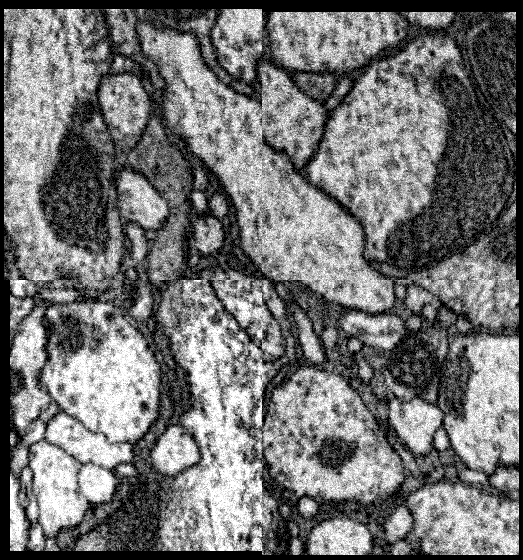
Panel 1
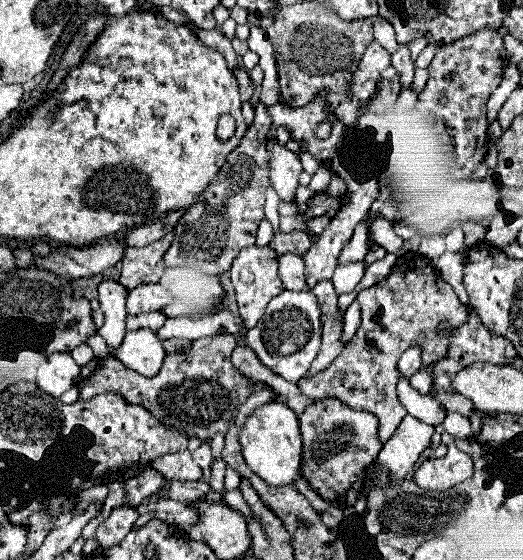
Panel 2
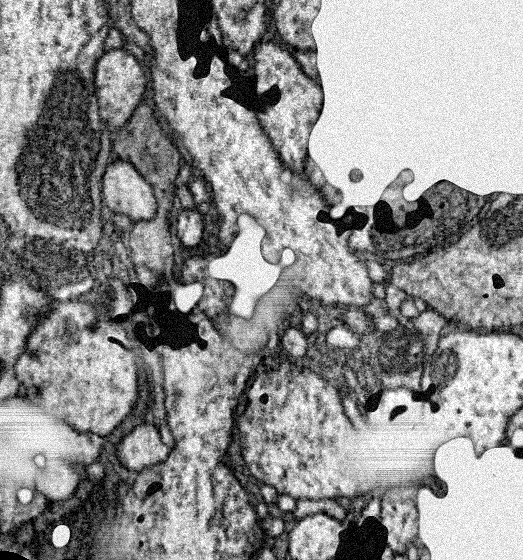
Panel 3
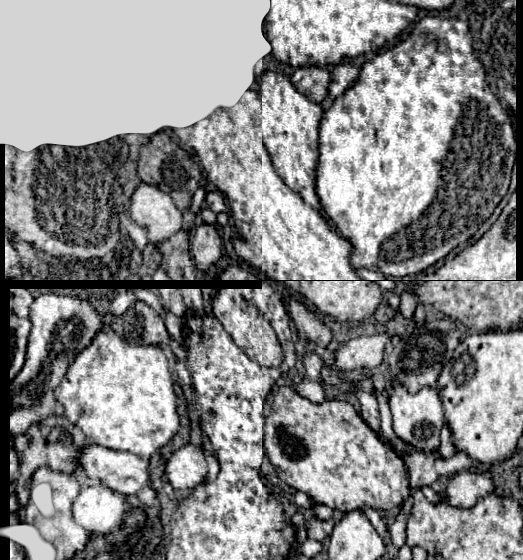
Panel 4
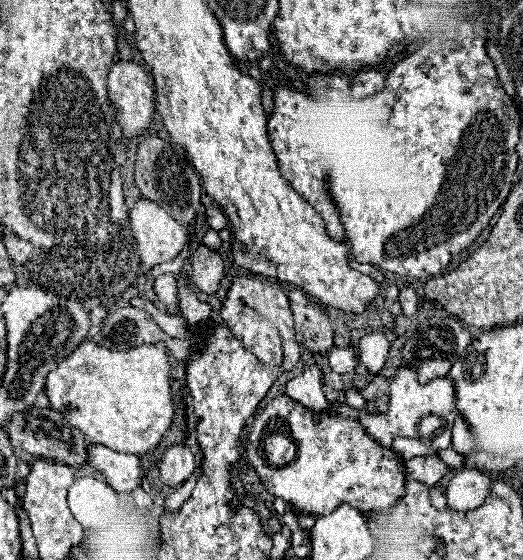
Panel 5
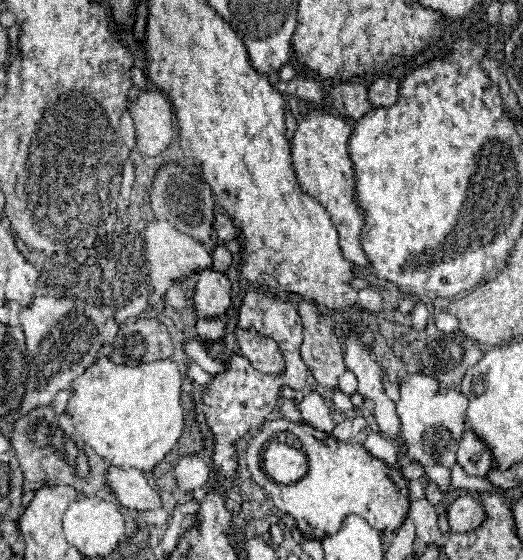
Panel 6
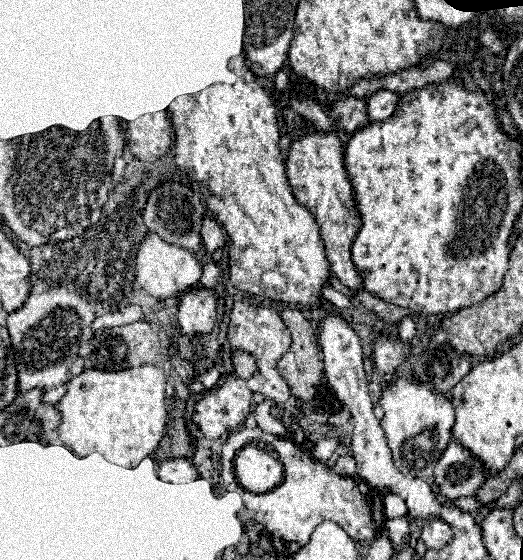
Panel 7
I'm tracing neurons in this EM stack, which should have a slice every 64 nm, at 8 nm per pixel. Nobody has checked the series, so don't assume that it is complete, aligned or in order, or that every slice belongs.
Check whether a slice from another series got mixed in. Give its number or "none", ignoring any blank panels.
2

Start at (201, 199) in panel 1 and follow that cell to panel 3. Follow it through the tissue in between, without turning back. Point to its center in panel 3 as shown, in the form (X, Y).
(185, 196)

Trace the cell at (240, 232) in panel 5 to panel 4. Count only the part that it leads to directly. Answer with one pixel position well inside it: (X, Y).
(218, 118)

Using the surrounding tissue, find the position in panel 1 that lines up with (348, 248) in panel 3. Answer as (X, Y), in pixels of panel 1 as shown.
(361, 263)

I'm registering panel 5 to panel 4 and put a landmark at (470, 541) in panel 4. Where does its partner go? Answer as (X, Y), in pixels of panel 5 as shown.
(478, 539)

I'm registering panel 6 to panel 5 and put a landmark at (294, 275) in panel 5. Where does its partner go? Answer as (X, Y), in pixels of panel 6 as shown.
(306, 290)

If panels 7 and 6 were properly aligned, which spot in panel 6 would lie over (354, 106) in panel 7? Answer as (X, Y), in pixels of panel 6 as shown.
(360, 94)

